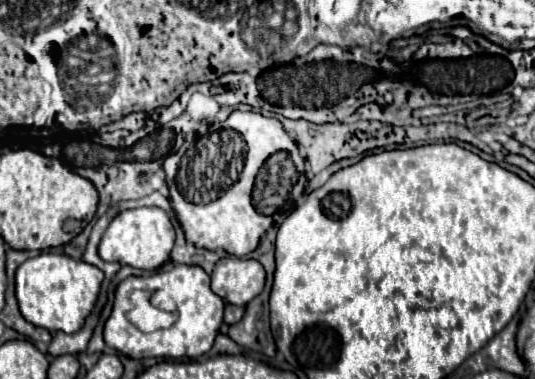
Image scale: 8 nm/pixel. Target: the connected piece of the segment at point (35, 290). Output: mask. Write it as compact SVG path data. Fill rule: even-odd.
M40 254L22 262L16 270L16 298L22 316L34 326L46 330L76 332L84 326L84 320L92 312L104 272L84 260L74 260L66 254Z

